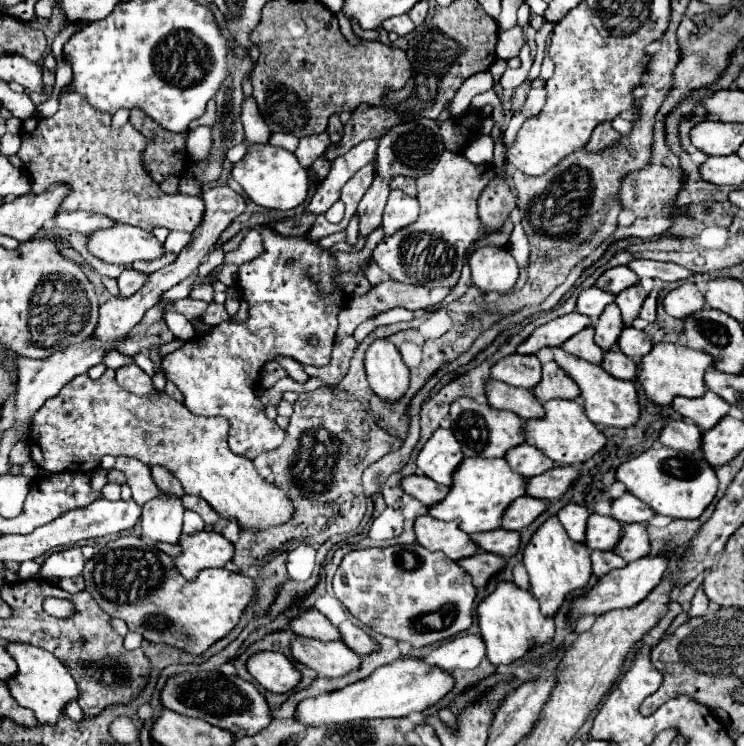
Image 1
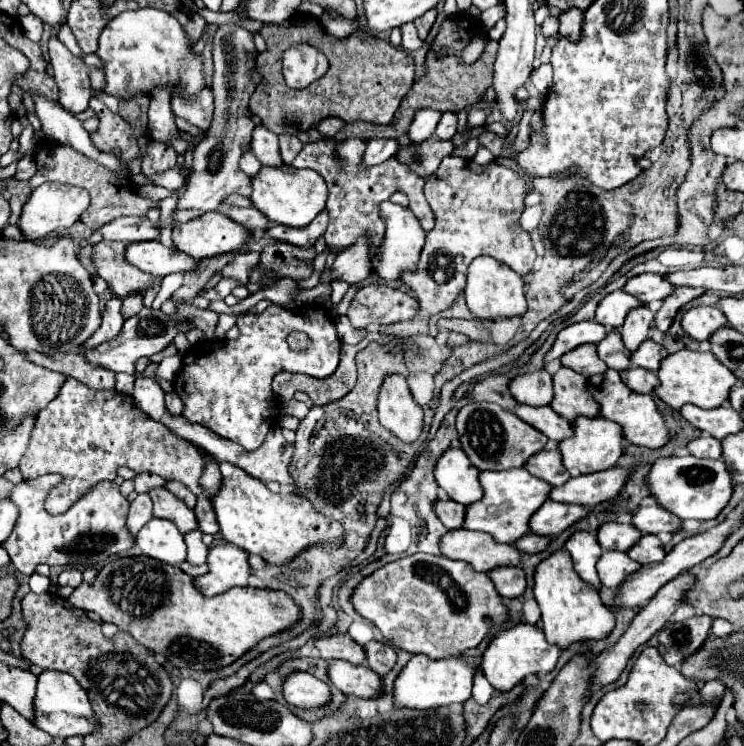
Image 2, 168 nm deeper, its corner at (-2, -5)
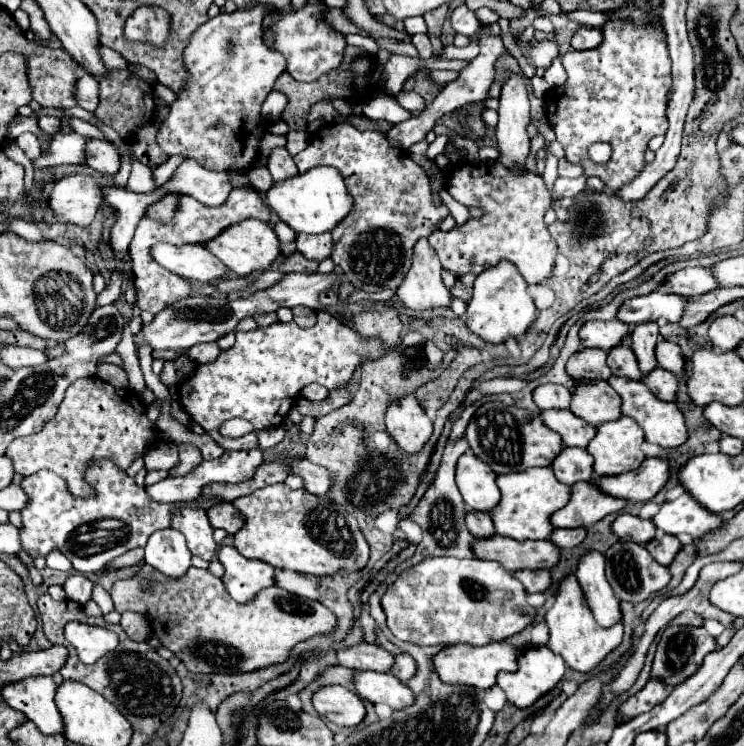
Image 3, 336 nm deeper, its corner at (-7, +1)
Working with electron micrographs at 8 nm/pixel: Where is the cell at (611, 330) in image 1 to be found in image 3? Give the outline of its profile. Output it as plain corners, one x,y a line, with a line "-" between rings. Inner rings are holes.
619,345
619,349
611,349
611,353
607,353
607,365
611,367
611,371
615,375
629,377
635,381
639,381
643,377
643,373
639,373
637,357
633,355
633,351
627,345

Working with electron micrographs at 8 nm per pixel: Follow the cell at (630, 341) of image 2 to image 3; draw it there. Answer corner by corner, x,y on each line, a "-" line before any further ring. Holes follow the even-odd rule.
655,321
635,325
635,329
631,333
631,339
633,339
631,349
639,361
639,369
643,375
647,375
651,369
657,367
657,361
655,361
657,337
659,337
659,327

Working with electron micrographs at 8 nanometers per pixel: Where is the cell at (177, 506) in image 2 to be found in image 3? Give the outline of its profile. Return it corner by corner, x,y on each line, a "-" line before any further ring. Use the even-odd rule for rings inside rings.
185,505
177,509
171,517
171,527
179,529
187,537
187,547
193,555
211,561
217,553
217,543
213,541
213,527
209,525
203,509
191,509

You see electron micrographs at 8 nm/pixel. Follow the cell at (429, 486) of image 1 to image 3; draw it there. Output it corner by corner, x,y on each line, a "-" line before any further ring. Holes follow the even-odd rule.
469,511
467,517
465,517
465,525
467,529
475,535
475,537
491,537
495,535
495,529
493,529
493,521
487,513
475,513
475,511

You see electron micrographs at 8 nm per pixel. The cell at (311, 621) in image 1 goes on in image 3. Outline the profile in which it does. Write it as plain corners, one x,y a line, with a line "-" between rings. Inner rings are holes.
361,641
359,645
337,649
337,661
349,669
373,669
385,673
393,665
393,655
375,643

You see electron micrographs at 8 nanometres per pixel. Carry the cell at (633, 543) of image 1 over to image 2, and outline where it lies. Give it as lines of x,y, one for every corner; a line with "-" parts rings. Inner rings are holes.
642,535
642,539
628,551
628,555
638,563
648,565
648,563
654,563
654,561
662,561
666,553
664,553
664,545
658,537

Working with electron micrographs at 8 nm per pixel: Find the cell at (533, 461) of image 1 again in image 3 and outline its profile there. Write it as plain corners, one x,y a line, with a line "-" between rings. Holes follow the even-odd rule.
563,449
555,463
551,463
551,469
565,485
589,481
593,477
593,457
585,449

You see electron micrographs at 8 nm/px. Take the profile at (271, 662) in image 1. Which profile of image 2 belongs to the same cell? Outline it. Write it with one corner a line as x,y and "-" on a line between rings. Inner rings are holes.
292,673
284,683
284,699
302,709
318,709
330,703
330,685
310,673

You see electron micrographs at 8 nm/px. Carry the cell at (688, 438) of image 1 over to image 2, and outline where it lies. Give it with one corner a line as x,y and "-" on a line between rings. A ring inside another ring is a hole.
702,435
700,439
694,439
688,445
688,453
694,457
706,457
706,459
720,459
722,455
722,443
710,435

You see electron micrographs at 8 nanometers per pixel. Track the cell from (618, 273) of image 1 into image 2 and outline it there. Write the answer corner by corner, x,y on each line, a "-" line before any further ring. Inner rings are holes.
644,273
644,275
638,275
638,277
632,277
624,291
630,291
630,295
642,299
644,303
650,303
650,301
662,301
666,299
668,295
674,293
674,285
662,277
662,275
652,275
652,273

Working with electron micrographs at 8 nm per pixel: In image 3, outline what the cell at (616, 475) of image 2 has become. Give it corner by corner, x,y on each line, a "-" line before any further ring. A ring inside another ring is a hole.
653,457
645,459
643,465
631,473
621,473
619,477
597,477
591,481
595,481
603,493
613,493
613,497
623,497
625,501
649,501
667,483
667,479
667,461

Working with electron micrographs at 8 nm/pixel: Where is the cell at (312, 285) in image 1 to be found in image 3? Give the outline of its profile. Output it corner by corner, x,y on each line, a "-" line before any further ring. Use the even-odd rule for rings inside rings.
327,311
317,313
317,323
309,329
301,329
297,323
271,323
267,327
257,327
253,331
237,331
237,341
233,347
219,353
219,357
211,363
197,363
195,373
189,379
183,379
179,383
179,399
183,409
197,421
223,449
257,449
257,431
281,425
291,410
291,401
299,395
299,389
309,383
319,383
327,389
337,389
341,385
347,385
353,377
355,367
363,361
363,357
381,357
383,345
375,339
361,339
359,333
355,333
351,327
347,327
341,319
-
233,417
247,419
255,431
247,433
237,439
223,437
219,433
221,425

